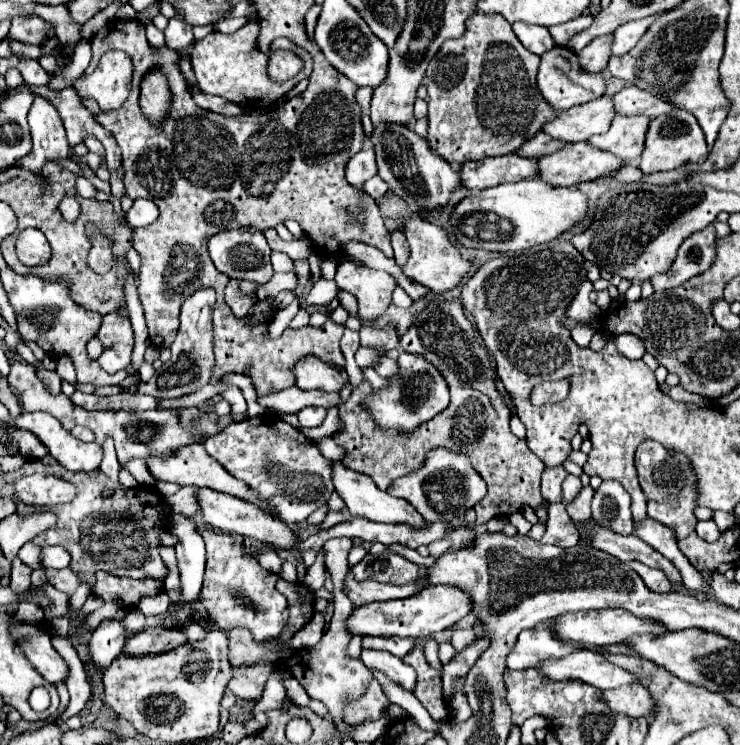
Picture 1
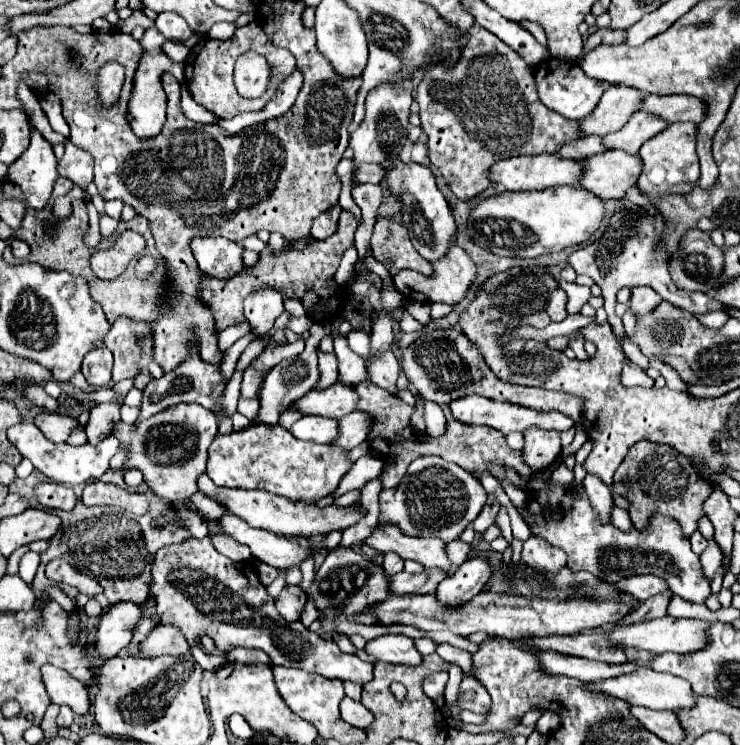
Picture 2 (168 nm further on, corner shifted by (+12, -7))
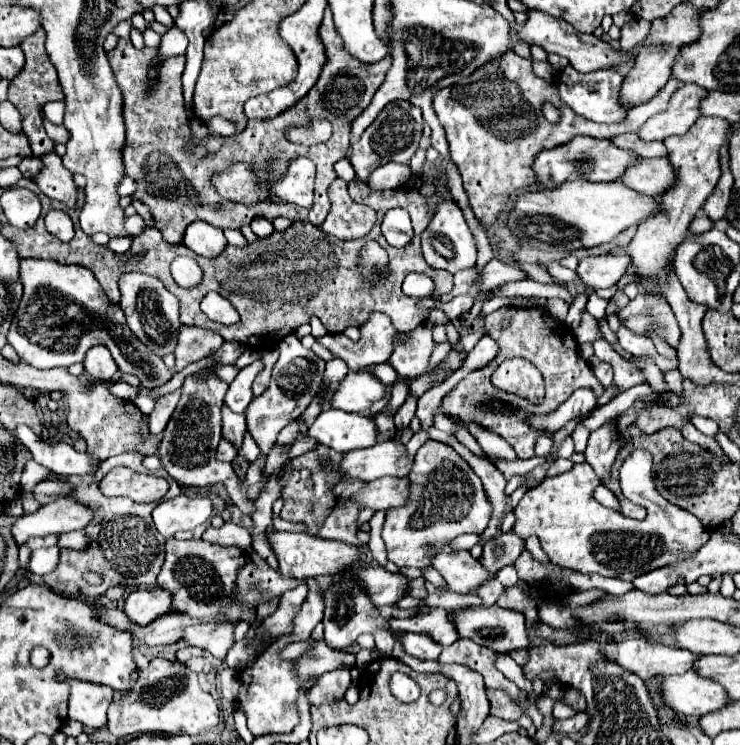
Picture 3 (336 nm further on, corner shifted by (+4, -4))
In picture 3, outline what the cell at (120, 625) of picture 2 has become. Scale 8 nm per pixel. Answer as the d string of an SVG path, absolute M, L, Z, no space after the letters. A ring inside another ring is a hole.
M162 588L154 590L134 590L124 600L124 614L132 624L146 626L156 616L162 616L170 610L170 596L168 592L162 592Z

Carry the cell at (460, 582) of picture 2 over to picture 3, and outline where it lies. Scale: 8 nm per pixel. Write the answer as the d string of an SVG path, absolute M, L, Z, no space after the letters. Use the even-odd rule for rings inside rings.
M514 532L500 534L484 544L484 552L480 558L480 564L496 576L496 572L508 564L514 564L520 552L524 550L524 540L518 538Z

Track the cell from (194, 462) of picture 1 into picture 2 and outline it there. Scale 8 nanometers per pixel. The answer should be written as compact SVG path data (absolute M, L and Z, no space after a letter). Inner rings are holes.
M206 473L198 479L198 489L202 493L206 493L208 497L216 499L218 503L222 503L228 511L232 511L236 517L244 519L252 527L260 527L260 529L266 529L272 533L282 533L282 535L298 535L298 537L306 537L306 539L328 535L332 531L344 531L346 527L358 523L366 515L366 509L360 501L356 501L356 505L348 505L348 507L336 507L336 505L318 507L318 505L310 505L310 503L292 503L290 499L272 495L268 491L216 487Z

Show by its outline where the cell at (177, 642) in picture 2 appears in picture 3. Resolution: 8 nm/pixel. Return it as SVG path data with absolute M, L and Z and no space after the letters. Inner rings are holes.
M194 624L182 630L182 640L224 660L232 646L232 632L234 624Z

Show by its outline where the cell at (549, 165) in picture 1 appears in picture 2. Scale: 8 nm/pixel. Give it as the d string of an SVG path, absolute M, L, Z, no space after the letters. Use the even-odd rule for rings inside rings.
M624 151L592 155L582 163L584 179L580 181L580 187L586 187L602 199L622 199L626 191L636 185L644 167L638 155L628 155Z

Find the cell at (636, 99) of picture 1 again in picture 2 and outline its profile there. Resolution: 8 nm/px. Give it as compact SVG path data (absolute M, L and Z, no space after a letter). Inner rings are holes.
M646 95L642 109L654 115L660 115L668 123L692 121L700 123L704 111L708 111L702 99L692 99L690 95Z

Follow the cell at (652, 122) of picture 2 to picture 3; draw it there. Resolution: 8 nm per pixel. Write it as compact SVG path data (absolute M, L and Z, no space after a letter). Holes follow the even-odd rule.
M684 84L680 86L664 112L658 112L656 116L648 118L646 124L638 130L640 140L652 142L652 140L664 140L666 136L684 134L688 128L698 120L698 98L704 96L704 88L696 88L696 84Z

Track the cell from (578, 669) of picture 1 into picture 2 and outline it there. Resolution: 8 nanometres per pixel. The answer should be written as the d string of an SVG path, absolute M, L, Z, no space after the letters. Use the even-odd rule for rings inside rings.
M642 667L630 675L622 675L622 677L614 677L614 679L606 679L606 681L594 681L588 683L590 689L594 691L602 691L606 695L612 697L620 697L632 705L640 705L640 707L648 707L648 709L668 709L668 711L680 711L680 709L690 709L696 705L696 697L694 691L690 687L690 683L686 679L668 675L668 673L658 673L658 671L650 671L648 667Z

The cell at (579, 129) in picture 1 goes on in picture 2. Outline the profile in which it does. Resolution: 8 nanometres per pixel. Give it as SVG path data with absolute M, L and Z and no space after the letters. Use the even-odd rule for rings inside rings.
M624 85L608 87L598 107L592 111L592 115L580 121L582 133L588 137L588 135L608 135L618 131L636 111L640 111L644 95L646 93L642 93L636 87L624 87Z

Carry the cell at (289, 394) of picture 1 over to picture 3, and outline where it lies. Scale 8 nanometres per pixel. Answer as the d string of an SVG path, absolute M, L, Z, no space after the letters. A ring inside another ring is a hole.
M348 372L346 378L334 390L330 406L344 412L368 414L370 406L380 400L384 392L386 386L378 382L370 372Z

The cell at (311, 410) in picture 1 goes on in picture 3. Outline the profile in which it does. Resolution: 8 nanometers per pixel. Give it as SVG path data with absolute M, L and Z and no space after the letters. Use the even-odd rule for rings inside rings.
M328 408L320 412L306 434L318 444L324 444L336 452L346 452L354 448L374 446L376 424L370 416Z

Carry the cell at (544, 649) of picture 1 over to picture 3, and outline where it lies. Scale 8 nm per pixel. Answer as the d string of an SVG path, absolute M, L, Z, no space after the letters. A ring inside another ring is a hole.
M640 636L626 640L624 644L602 644L600 656L634 672L642 680L648 680L648 676L684 674L692 668L694 660L698 658L688 650L650 644Z

